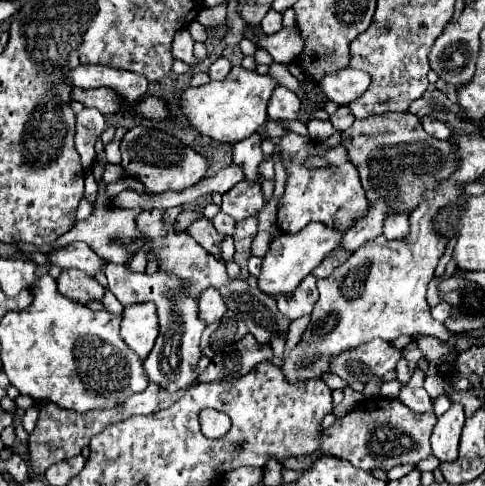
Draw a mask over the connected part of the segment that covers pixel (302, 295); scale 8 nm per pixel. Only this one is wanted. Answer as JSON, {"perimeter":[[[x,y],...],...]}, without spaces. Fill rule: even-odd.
{"perimeter":[[[308,275],[308,277],[298,285],[296,293],[288,293],[288,295],[284,295],[284,297],[276,297],[276,301],[278,301],[280,313],[284,313],[284,317],[288,317],[290,321],[312,313],[314,303],[318,301],[316,277],[314,277],[314,275]]]}

